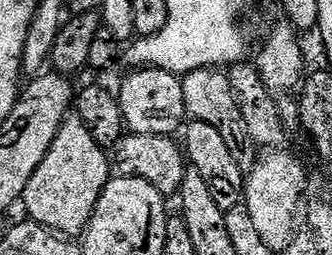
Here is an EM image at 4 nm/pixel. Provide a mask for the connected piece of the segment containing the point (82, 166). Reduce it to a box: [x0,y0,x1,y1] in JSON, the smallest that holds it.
[20,116,112,236]

